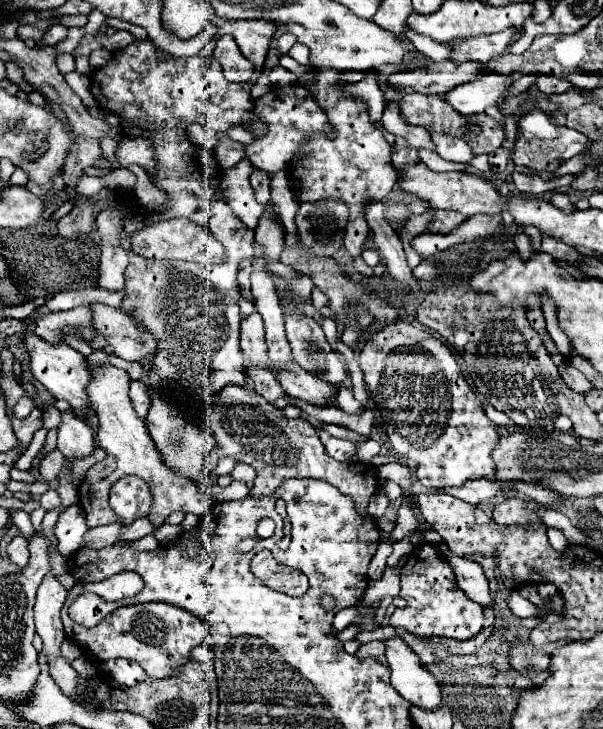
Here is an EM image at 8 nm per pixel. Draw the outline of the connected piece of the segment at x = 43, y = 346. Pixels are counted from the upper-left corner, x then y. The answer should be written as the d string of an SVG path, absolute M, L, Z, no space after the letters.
M26 334L24 336L24 346L26 346L28 354L30 354L30 370L32 370L34 378L38 382L42 382L50 390L50 394L54 398L66 400L72 406L74 416L78 416L84 422L94 418L96 410L94 410L94 406L92 406L92 402L88 398L88 392L86 392L88 384L92 382L92 372L88 368L88 360L80 352L72 350L68 344L62 342L60 346L52 348L52 344L42 342L40 338L36 338L36 334Z

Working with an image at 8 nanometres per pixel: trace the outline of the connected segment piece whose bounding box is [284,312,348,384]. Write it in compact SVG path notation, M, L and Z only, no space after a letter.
M286 312L284 322L294 362L330 384L340 384L348 374L348 368L342 356L328 344L320 324L298 312Z

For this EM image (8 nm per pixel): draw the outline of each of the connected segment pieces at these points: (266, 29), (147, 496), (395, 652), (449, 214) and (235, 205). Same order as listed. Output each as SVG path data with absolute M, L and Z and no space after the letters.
M226 20L230 34L238 42L242 54L254 62L256 68L264 66L268 44L274 36L274 22L268 20Z
M138 476L120 478L110 490L110 508L124 526L132 524L136 516L148 516L152 506L152 492Z
M392 638L386 642L386 658L392 670L392 686L408 700L412 706L424 712L434 712L440 702L440 688L436 678L420 666L418 656L402 642L402 638Z
M438 210L434 214L434 220L428 224L428 230L438 232L438 234L448 234L454 228L458 228L462 222L466 222L464 214L452 212L452 210Z
M242 158L236 166L224 170L220 176L220 188L226 204L250 230L256 228L258 218L264 212L264 206L256 202L254 190L248 182L252 172L254 172L254 164L248 158Z

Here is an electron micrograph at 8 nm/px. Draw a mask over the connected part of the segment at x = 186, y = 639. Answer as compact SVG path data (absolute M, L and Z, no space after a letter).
M78 583L72 589L68 590L66 601L62 606L62 622L64 622L64 632L66 636L88 648L90 654L96 654L98 660L112 660L112 658L126 658L126 660L136 660L150 678L166 678L174 674L174 668L182 666L184 662L190 660L190 650L204 644L206 636L208 636L208 626L204 622L200 622L196 616L190 616L188 612L172 606L172 604L164 604L164 602L152 602L152 604L140 604L140 606L124 606L120 610L114 610L112 614L108 614L108 618L104 622L100 622L94 628L84 628L76 622L70 620L68 609L72 602L78 597L74 596L76 590L82 590L82 584L98 584L98 583Z

